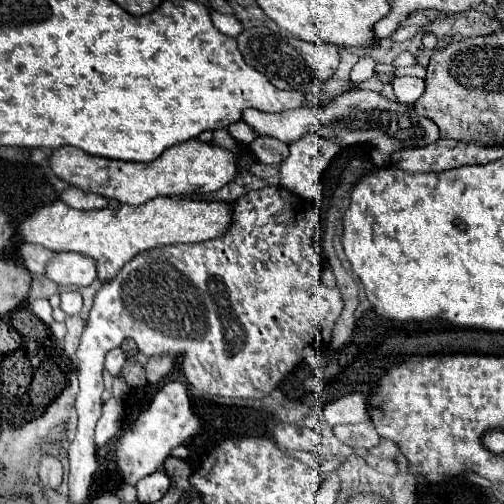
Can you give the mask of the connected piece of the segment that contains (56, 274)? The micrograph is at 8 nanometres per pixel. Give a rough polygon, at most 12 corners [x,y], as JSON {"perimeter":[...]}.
{"perimeter":[[57,253],[47,277],[85,287],[97,279],[95,261],[81,253]]}

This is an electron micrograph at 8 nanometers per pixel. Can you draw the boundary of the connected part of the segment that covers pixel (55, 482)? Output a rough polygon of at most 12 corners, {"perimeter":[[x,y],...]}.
{"perimeter":[[43,455],[39,479],[47,489],[59,487],[63,469],[59,459]]}

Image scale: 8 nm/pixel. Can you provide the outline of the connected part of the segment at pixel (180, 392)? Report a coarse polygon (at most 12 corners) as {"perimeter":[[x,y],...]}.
{"perimeter":[[185,383],[155,395],[113,447],[125,483],[161,469],[201,421]]}

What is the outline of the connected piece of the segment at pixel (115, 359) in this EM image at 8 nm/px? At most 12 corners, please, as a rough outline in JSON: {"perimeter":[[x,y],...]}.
{"perimeter":[[111,349],[105,357],[105,369],[119,375],[125,353]]}

